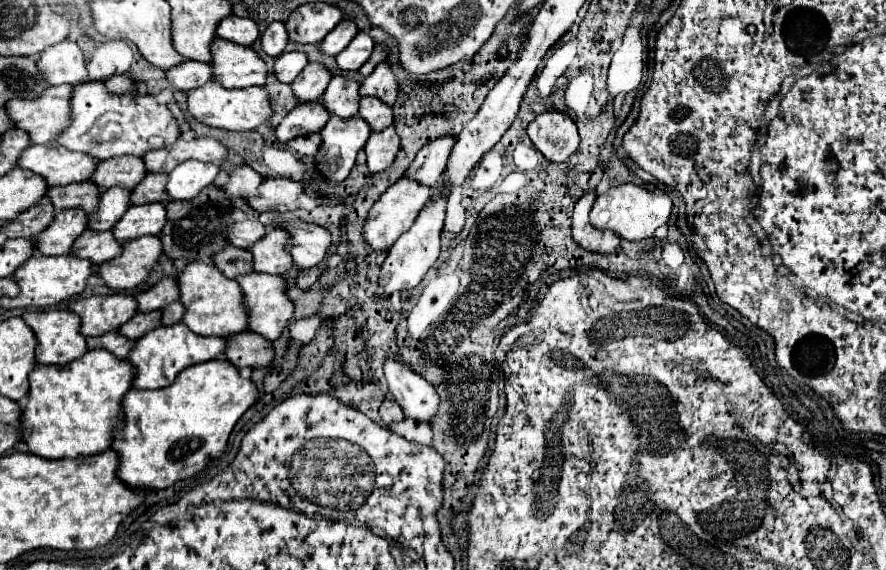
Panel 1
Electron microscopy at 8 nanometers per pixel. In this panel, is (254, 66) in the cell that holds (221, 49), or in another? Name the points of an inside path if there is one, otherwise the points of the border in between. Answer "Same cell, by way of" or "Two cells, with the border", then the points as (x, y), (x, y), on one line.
Same cell, by way of (250, 62)

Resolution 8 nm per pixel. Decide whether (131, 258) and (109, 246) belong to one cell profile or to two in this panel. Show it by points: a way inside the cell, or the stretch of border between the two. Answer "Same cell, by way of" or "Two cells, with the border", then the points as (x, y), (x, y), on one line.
Two cells, with the border (97, 268), (101, 266), (101, 264), (113, 260), (113, 258), (118, 258), (123, 253), (124, 243)

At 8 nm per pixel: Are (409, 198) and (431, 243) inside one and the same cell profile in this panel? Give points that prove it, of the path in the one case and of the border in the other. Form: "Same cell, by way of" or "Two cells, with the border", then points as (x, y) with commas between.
Two cells, with the border (388, 249), (391, 249), (392, 243), (395, 243), (401, 234), (406, 234), (407, 230), (411, 229), (419, 212), (429, 201), (433, 189)

